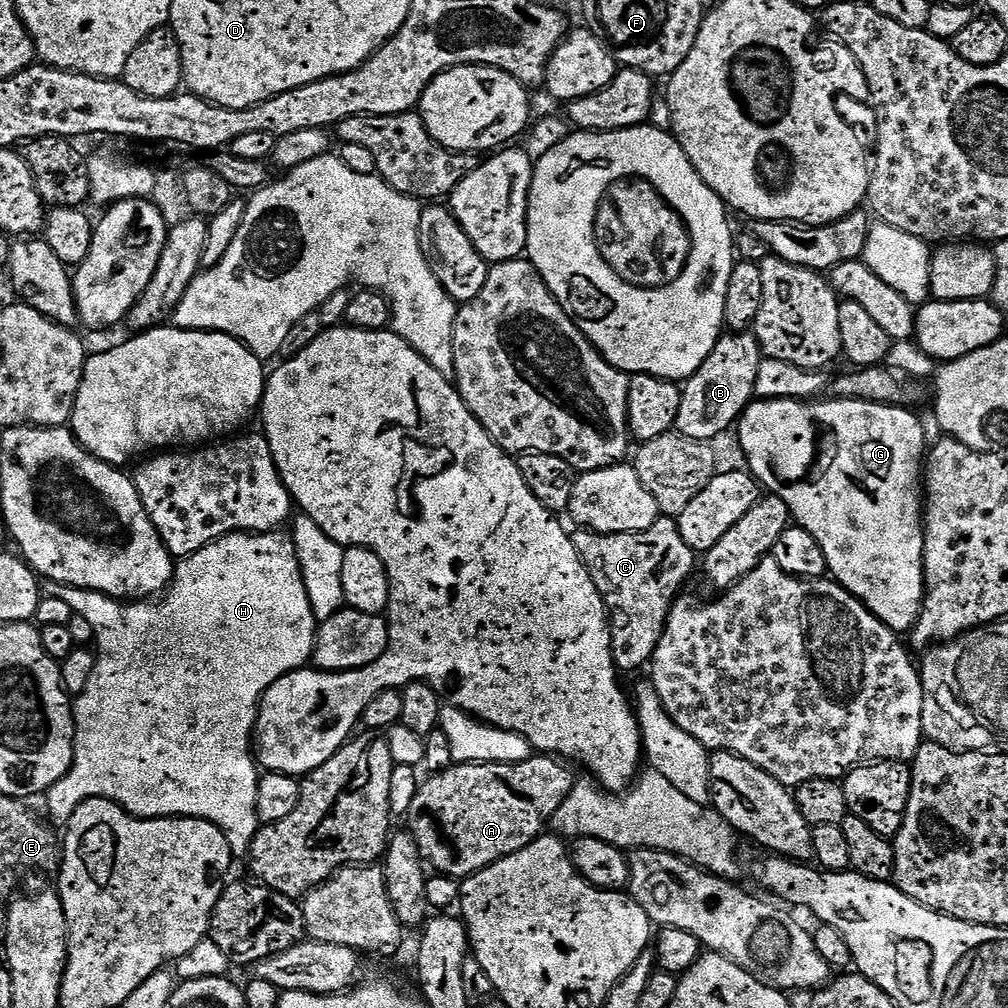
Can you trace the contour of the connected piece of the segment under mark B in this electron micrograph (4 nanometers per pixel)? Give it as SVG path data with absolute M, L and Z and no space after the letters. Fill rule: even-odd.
M751 331L734 332L721 335L720 340L710 350L706 362L698 366L698 370L689 376L682 384L682 406L678 406L678 418L676 419L675 431L681 432L686 438L703 440L705 442L715 441L715 436L720 436L744 411L748 403L754 400L754 378L758 378L758 366L762 359L760 344Z

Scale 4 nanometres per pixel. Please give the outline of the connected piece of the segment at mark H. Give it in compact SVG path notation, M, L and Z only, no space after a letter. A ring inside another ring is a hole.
M277 530L274 532L232 532L228 536L218 538L192 556L183 557L175 565L171 585L159 602L125 602L107 596L104 592L92 592L88 588L73 588L70 584L53 583L50 592L51 595L62 598L62 602L70 602L73 613L88 619L90 626L94 626L96 635L94 648L98 655L94 674L86 690L74 700L76 758L71 770L53 788L48 789L46 793L47 815L57 825L64 826L71 820L74 810L78 810L83 800L104 796L107 800L123 806L131 816L138 816L141 820L193 816L199 820L214 822L226 834L232 847L233 857L247 857L248 850L252 846L252 839L262 827L258 818L258 782L262 772L253 752L256 713L260 711L260 699L263 698L266 689L274 686L274 682L278 682L278 678L305 667L313 659L316 651L318 621L310 604L293 537L287 531Z

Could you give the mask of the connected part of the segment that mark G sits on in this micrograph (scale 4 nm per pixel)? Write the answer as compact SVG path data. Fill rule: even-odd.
M839 398L817 399L815 402L805 402L802 400L769 400L766 408L768 412L764 412L760 416L760 424L756 424L752 428L752 432L756 436L744 436L740 440L740 448L748 455L747 471L751 472L761 485L769 493L775 494L782 498L782 502L786 502L791 519L795 521L801 528L805 528L810 535L818 542L818 546L822 546L822 554L826 554L826 562L828 563L828 572L834 577L837 584L841 584L847 592L857 596L861 602L866 605L871 612L883 622L887 628L892 629L897 634L904 634L915 625L916 619L919 618L924 607L924 525L922 523L922 461L926 456L926 444L924 448L924 428L920 425L920 420L915 416L915 411L909 410L904 406L893 406L890 404L871 404L868 400L841 400Z

